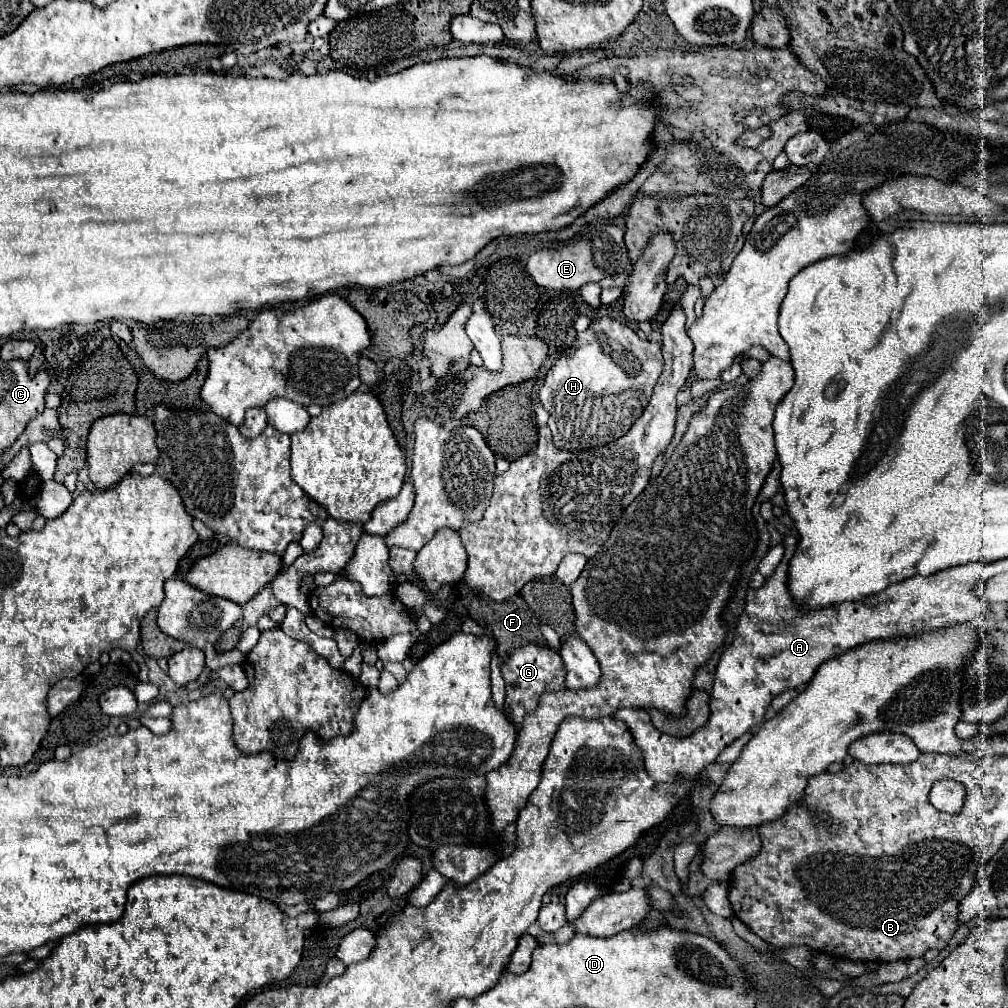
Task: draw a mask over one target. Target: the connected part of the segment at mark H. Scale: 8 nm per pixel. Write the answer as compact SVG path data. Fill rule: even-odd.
M604 316L594 320L586 332L576 332L574 344L556 362L544 378L542 406L550 414L548 428L554 434L554 446L580 452L622 438L642 416L662 374L662 346L642 340L626 324ZM610 352L614 354L612 366Z

